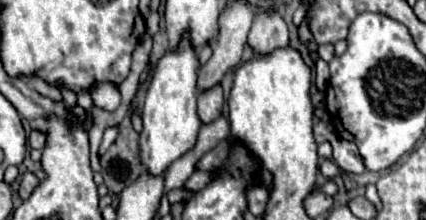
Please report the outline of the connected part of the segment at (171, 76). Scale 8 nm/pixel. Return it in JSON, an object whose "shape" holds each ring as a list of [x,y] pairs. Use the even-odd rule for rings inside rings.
{"shape":[[[183,32],[175,50],[167,50],[155,64],[149,80],[145,106],[143,106],[143,132],[139,136],[141,162],[149,174],[165,174],[173,160],[181,158],[195,146],[201,120],[197,116],[197,70],[199,60],[191,44],[189,32]]]}

